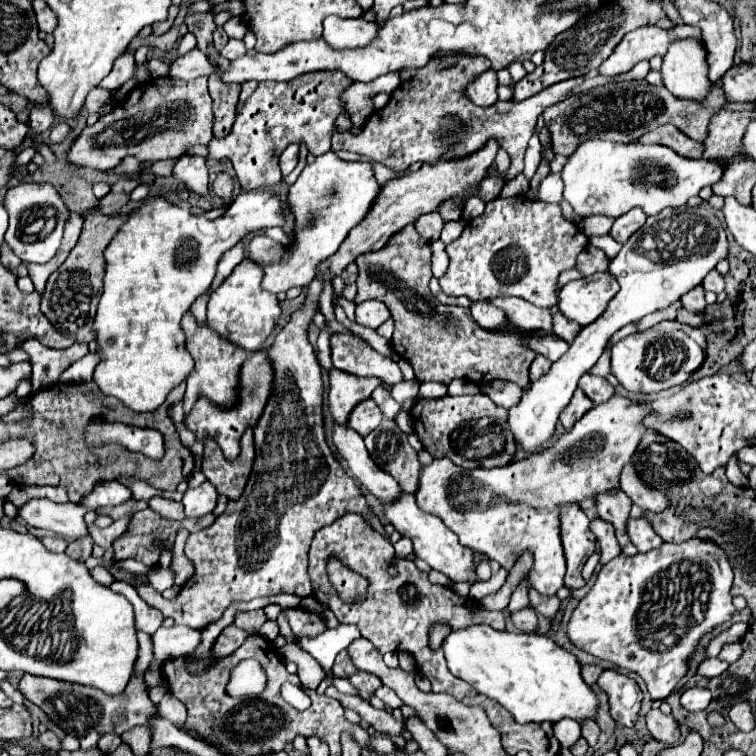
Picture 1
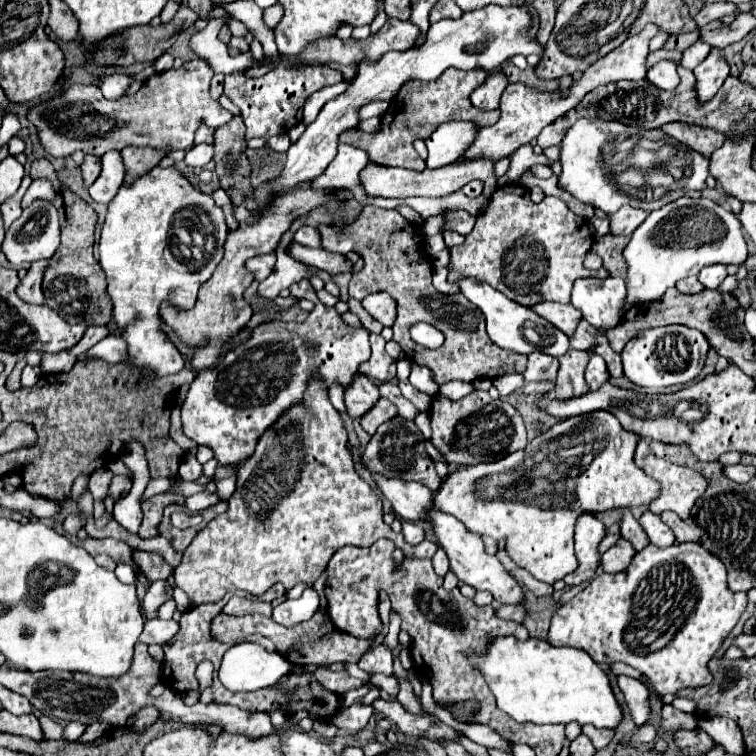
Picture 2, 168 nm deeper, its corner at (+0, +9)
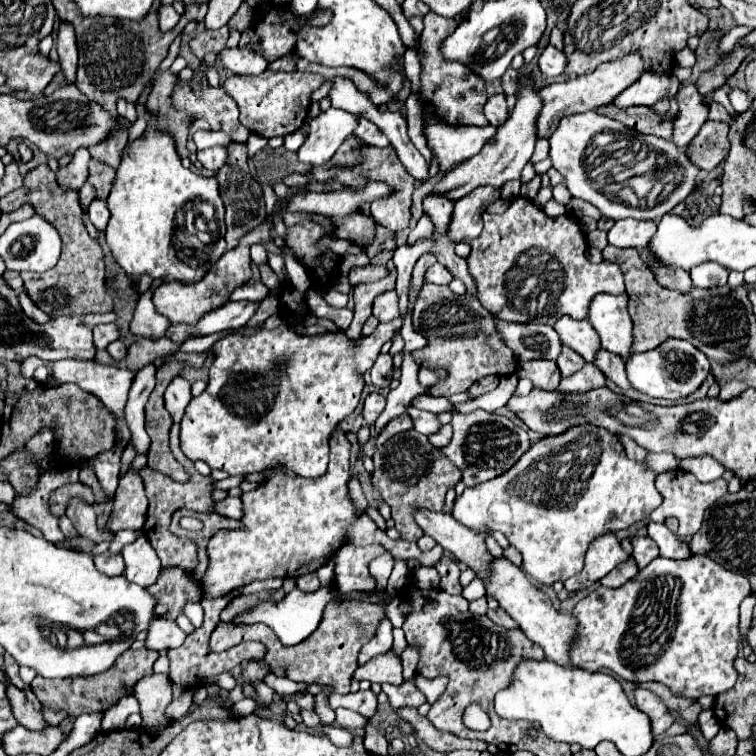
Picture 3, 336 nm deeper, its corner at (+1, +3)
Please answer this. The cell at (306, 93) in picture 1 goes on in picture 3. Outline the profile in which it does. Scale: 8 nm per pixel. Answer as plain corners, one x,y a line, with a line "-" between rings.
264,70
258,76
232,76
226,80
224,88
228,90
228,94
236,100
240,108
240,122
248,130
264,138
274,138
274,136
288,136
304,124
308,108
310,108
308,96
312,94
312,90
320,88
322,84
324,84
324,78
312,72

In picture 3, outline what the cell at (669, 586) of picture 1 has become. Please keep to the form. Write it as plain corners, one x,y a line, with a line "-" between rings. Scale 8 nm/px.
660,556
628,584
616,590
600,586
576,604
574,616
580,626
578,642
570,652
572,664
588,672
606,668
634,684
660,682
674,694
686,698
700,698
706,694
716,696
730,690
738,680
734,660
738,656
738,646
744,640
740,634
738,606
750,594
752,590
746,576
726,570
708,556
690,556
688,560
668,560

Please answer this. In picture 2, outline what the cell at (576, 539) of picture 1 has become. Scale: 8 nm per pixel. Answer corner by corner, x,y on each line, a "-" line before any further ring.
581,514
575,522
575,556
577,556
577,570
567,574
563,580
569,586
587,582
595,576
599,566
597,546
605,536
605,526
593,514

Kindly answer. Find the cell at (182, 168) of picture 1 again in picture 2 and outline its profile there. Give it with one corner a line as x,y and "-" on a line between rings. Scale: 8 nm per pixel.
195,144
195,146
187,152
187,166
189,166
189,168
201,168
201,166
205,166
211,158
213,158
213,146
209,146
209,144

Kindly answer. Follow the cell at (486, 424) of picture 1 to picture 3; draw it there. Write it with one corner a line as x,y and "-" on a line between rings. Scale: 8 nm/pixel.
476,410
472,414
452,412
452,416
454,436
452,442
446,448
442,448
442,452
462,470
462,480
466,486
478,486
486,480
504,474
530,448
528,434
522,428
514,426
512,420
504,416
488,414
484,410

